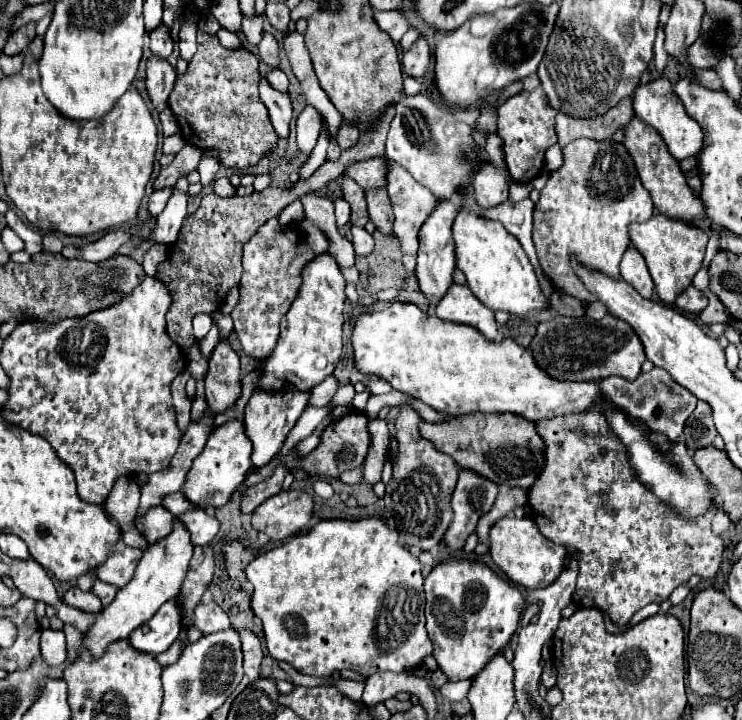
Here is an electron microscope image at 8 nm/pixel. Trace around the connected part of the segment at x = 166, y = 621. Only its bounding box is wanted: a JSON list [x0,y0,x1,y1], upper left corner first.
[128,599,182,655]

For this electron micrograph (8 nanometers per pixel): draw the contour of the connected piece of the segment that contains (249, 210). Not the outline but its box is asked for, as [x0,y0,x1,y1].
[156,105,394,353]

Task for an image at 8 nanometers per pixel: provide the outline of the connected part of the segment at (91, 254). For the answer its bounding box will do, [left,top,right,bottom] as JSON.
[82,229,130,261]

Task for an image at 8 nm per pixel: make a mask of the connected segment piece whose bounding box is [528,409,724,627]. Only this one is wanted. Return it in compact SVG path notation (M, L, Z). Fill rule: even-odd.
M600 409L572 417L552 417L548 421L536 421L534 425L540 437L544 437L546 451L544 471L540 471L536 485L528 489L532 519L548 541L560 543L570 551L564 559L564 569L572 553L578 553L578 579L572 593L572 601L578 607L596 607L604 611L614 625L622 627L644 605L668 599L670 593L692 575L700 575L702 579L716 575L724 553L722 539L710 529L716 509L712 507L704 517L696 517L696 521L684 521L684 517L672 513L664 501L656 501L656 497L636 481L636 473L632 473L628 465L628 449L624 449L612 429L608 429L608 421L604 421Z

